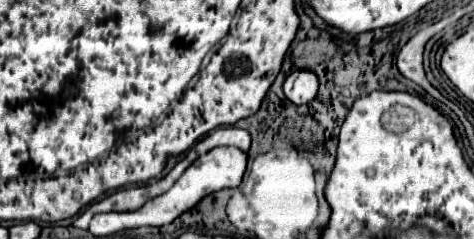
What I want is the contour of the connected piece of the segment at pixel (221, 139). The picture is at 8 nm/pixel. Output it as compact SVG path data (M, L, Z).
M219 127L219 129L211 131L207 137L203 137L195 151L203 153L205 147L201 147L201 145L205 145L207 151L211 151L213 147L219 147L219 145L233 145L233 147L239 147L243 151L249 151L251 135L239 127Z

